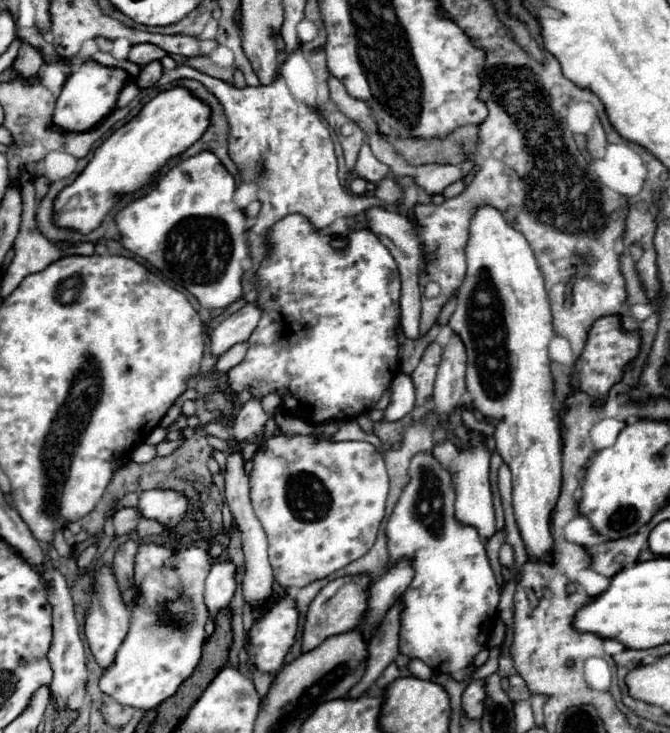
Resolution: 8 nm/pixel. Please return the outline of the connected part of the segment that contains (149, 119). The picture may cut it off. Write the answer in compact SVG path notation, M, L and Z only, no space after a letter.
M171 87L153 97L137 117L119 127L93 155L77 179L55 199L55 223L81 233L93 231L109 209L117 193L133 193L145 187L153 175L175 155L191 147L211 123L211 107L185 87Z

